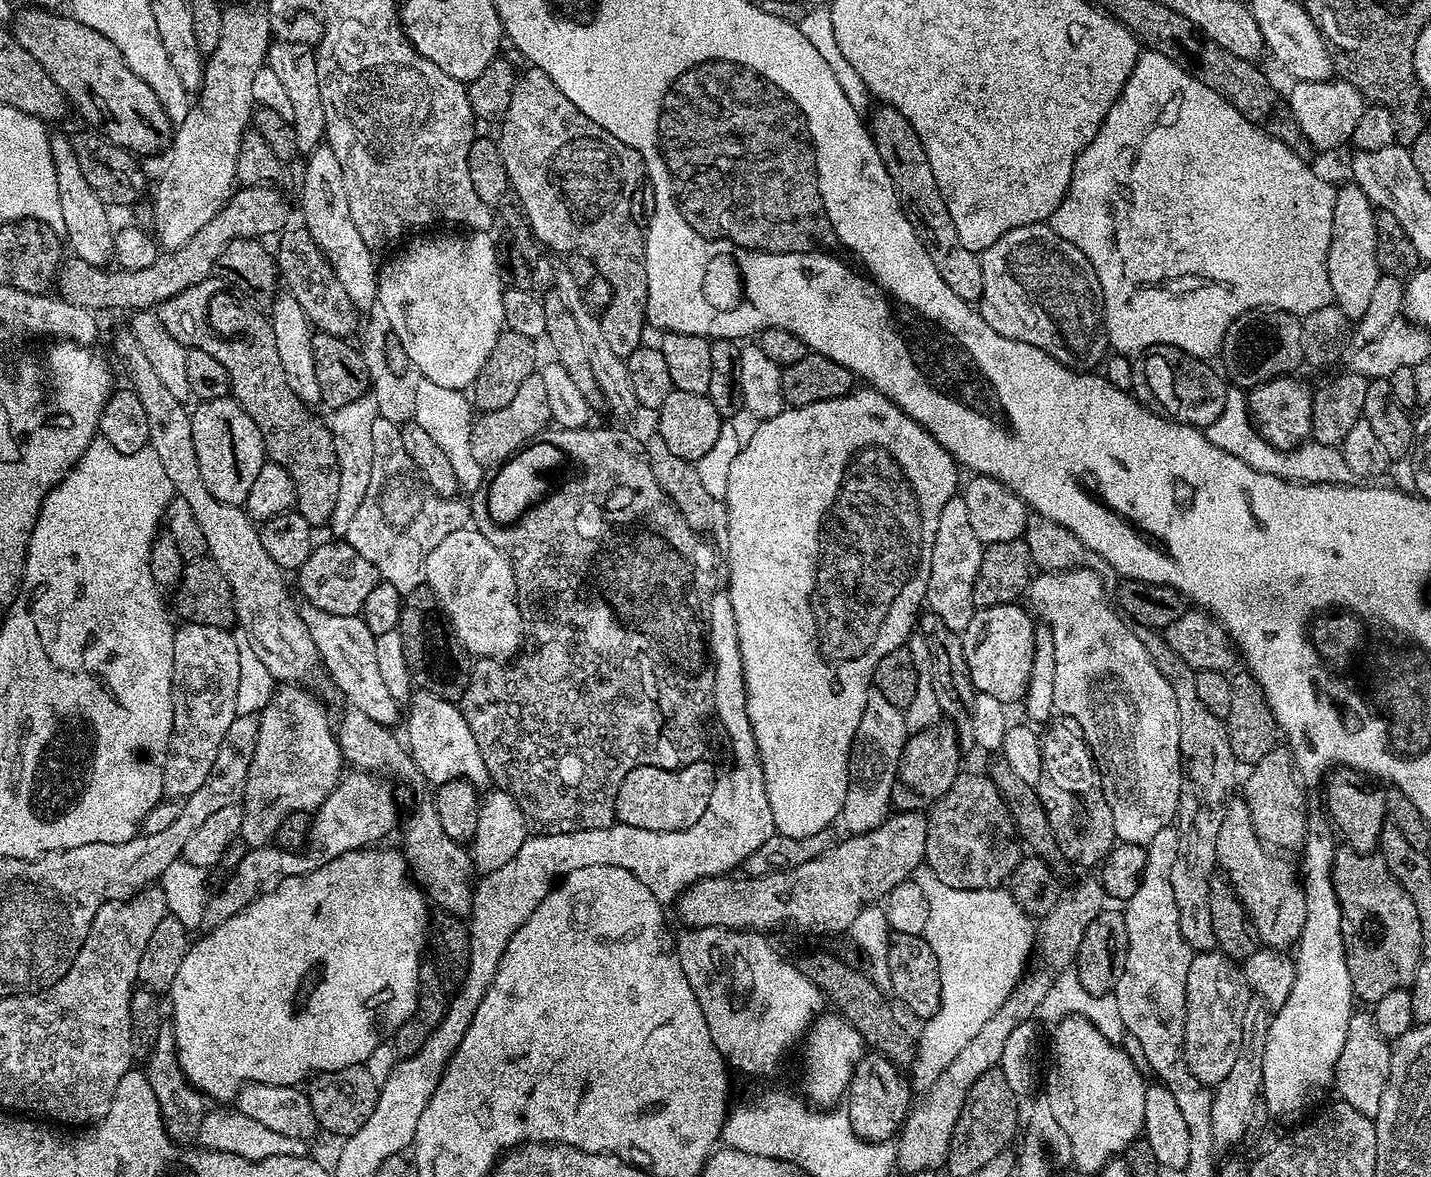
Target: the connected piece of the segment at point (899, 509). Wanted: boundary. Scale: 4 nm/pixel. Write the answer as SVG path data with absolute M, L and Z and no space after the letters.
M856 386L842 398L830 398L810 406L785 407L782 414L759 421L755 427L752 437L743 441L738 458L734 458L730 466L730 486L726 488L723 499L723 503L728 504L726 595L730 598L730 606L734 606L750 726L754 730L754 742L758 742L762 774L766 778L766 798L770 798L770 814L774 814L777 833L793 841L817 834L823 828L833 827L844 811L848 789L848 759L858 722L862 722L862 710L866 710L868 694L873 687L872 675L878 662L882 662L890 650L907 645L908 637L913 635L917 627L928 594L930 554L934 554L938 517L942 514L942 506L946 506L946 502L957 495L962 472L955 458L924 427L871 386Z

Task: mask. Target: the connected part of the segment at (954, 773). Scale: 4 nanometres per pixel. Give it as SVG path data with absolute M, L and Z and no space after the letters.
M941 722L921 732L909 735L900 755L900 770L896 774L896 787L892 790L892 808L898 812L919 812L931 809L962 771L960 765L962 745L951 722Z

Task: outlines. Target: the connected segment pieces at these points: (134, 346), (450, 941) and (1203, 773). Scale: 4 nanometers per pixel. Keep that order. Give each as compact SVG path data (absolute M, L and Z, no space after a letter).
M124 330L116 336L116 356L122 363L128 367L128 376L130 381L130 387L132 391L138 394L138 399L142 401L142 407L146 410L146 423L150 425L150 438L148 439L150 447L154 450L154 454L158 454L158 459L162 462L162 467L166 469L166 478L170 478L170 486L173 493L177 496L181 496L184 501L190 505L190 510L194 513L194 518L198 521L198 526L202 526L202 534L206 534L206 546L208 547L207 555L211 559L216 561L216 565L222 570L222 574L226 574L226 582L230 582L230 590L232 591L232 597L234 598L234 610L236 611L236 624L239 627L244 628L246 632L246 638L249 639L249 644L254 648L254 652L258 654L258 659L266 666L266 669L270 672L273 679L276 682L293 683L301 686L307 686L312 690L320 690L323 686L324 680L326 684L326 672L321 665L320 655L318 650L314 646L314 638L310 638L310 630L306 630L306 622L302 622L300 617L300 608L298 604L292 601L292 596L288 593L288 584L284 581L286 576L285 569L278 566L278 562L274 562L274 558L270 558L270 554L266 554L266 550L262 546L262 538L260 537L259 527L254 523L251 516L247 511L239 504L227 504L226 502L218 502L218 498L214 498L214 494L210 494L210 490L206 490L206 482L202 482L202 469L198 467L198 454L194 454L194 434L192 433L192 417L189 409L178 398L174 398L174 394L170 394L170 390L166 390L166 385L158 379L158 373L150 367L150 362L146 358L146 353L142 350L142 346L138 346L138 338L130 330Z
M395 831L386 834L381 833L380 836L366 840L363 844L344 848L343 852L329 856L323 864L308 868L307 871L272 876L271 881L266 886L259 887L259 891L251 896L247 906L252 908L252 904L260 904L262 897L272 896L272 892L284 888L287 880L308 880L308 876L316 876L316 872L324 872L327 864L336 864L336 860L340 860L343 856L356 856L356 852L360 852L360 856L400 856L400 864L404 864L404 884L408 884L408 889L411 892L416 892L416 896L420 896L420 900L424 900L424 936L420 936L420 952L416 952L416 984L418 984L418 976L422 976L426 969L430 969L431 972L444 972L444 976L448 980L450 978L456 978L456 980L471 979L472 926L475 924L476 898L473 894L470 895L467 912L453 912L451 908L445 908L444 905L440 904L432 892L429 892L428 887L425 887L420 876L417 875L416 865L413 864L413 857L411 856L411 845L408 844L408 837L403 833L399 836Z
M1137 627L1136 637L1138 642L1142 642L1142 646L1146 646L1146 654L1150 654L1150 658L1154 662L1154 666L1158 666L1158 670L1162 674L1162 678L1166 678L1166 682L1170 682L1170 690L1174 690L1174 698L1178 698L1178 722L1180 723L1180 801L1176 807L1176 819L1174 827L1180 833L1178 838L1178 854L1174 858L1174 866L1170 866L1170 886L1174 886L1174 903L1178 906L1178 930L1182 932L1182 938L1186 938L1186 942L1192 947L1193 953L1211 952L1216 948L1216 939L1214 938L1214 926L1210 926L1210 881L1214 873L1217 871L1216 862L1216 843L1218 842L1218 826L1222 826L1222 814L1226 810L1229 800L1233 799L1234 792L1232 787L1237 787L1238 776L1236 780L1236 768L1238 762L1234 758L1234 750L1230 750L1230 738L1228 737L1228 725L1223 719L1214 714L1210 714L1210 710L1206 710L1206 706L1202 706L1202 702L1198 699L1198 686L1196 685L1196 672L1189 664L1182 662L1182 658L1178 654L1174 654L1174 650L1170 650L1170 646L1166 646L1163 635L1159 631Z

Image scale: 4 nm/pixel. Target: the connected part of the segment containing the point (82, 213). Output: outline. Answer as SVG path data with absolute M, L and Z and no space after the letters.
M53 131L49 135L51 157L54 158L55 177L58 181L58 200L62 202L62 229L71 255L82 258L82 262L90 262L90 266L103 268L114 260L114 223L108 217L109 205L98 198L94 190L90 190L90 182L82 175L78 166L78 158L74 158L72 141L67 135Z

